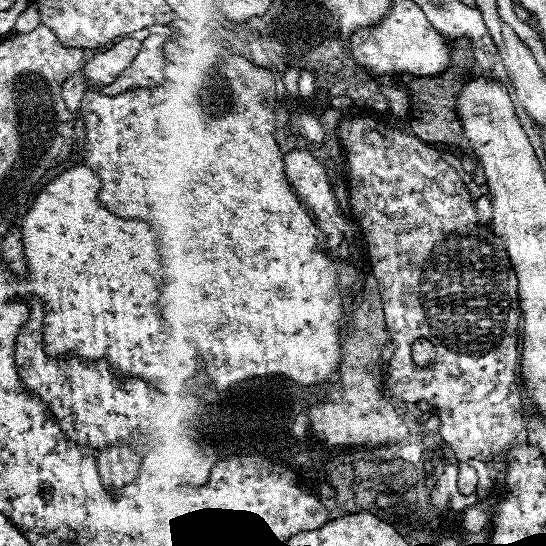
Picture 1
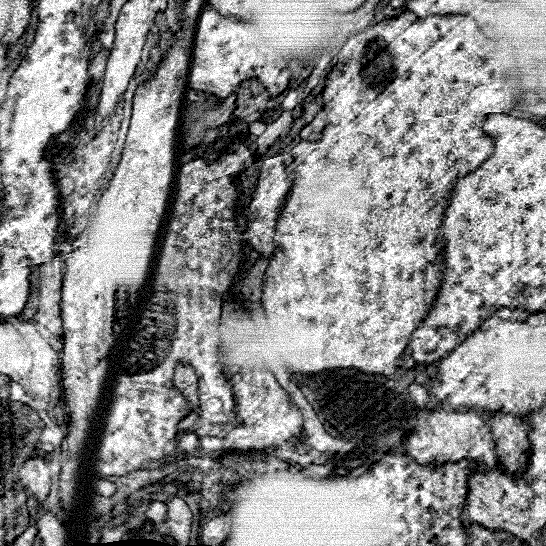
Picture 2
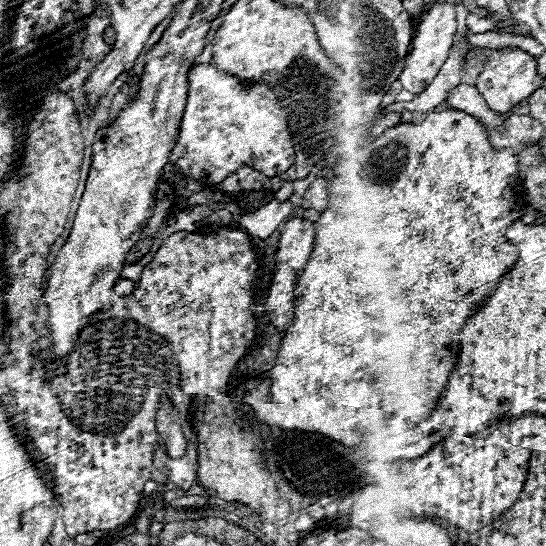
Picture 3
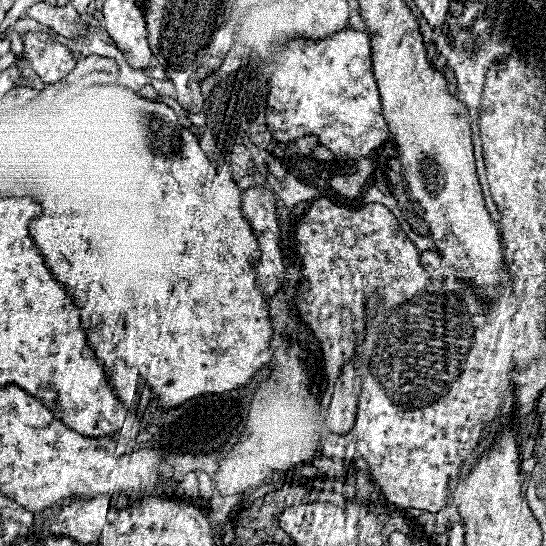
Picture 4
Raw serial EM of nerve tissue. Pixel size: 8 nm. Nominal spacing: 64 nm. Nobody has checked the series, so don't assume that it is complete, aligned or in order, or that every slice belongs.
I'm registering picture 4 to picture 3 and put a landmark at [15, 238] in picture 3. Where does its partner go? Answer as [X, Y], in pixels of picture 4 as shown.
[541, 216]

